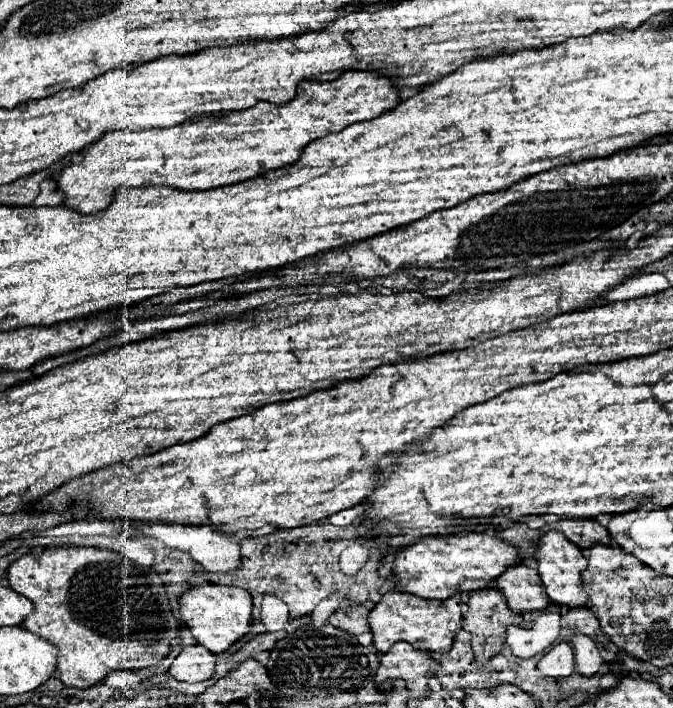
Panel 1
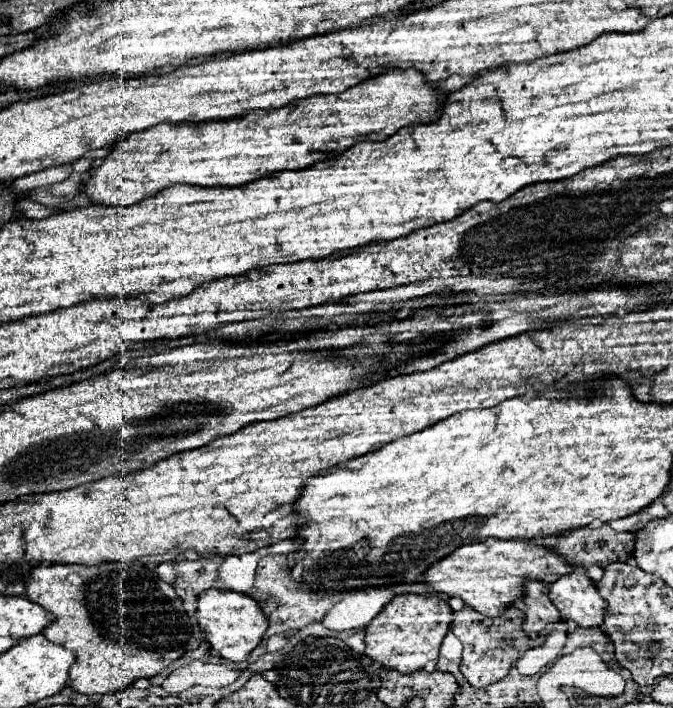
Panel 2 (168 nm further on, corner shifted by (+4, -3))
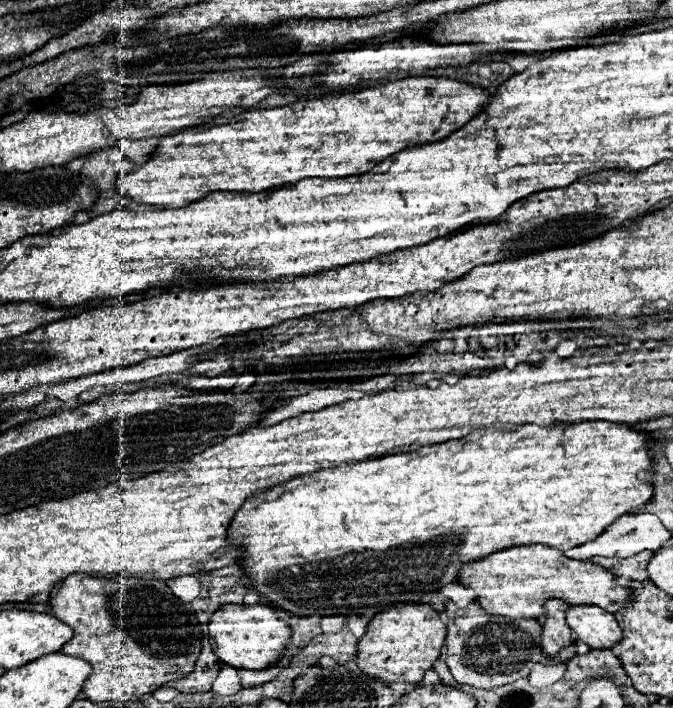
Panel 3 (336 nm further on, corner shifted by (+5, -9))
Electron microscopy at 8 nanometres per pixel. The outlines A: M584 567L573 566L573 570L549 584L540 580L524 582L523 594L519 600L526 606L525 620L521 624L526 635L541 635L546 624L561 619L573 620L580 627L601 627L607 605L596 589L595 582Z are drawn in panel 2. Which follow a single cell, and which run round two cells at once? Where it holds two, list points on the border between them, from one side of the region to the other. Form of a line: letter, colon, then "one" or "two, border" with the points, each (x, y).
A: two, border (548, 584), (547, 597), (557, 609), (561, 618)

